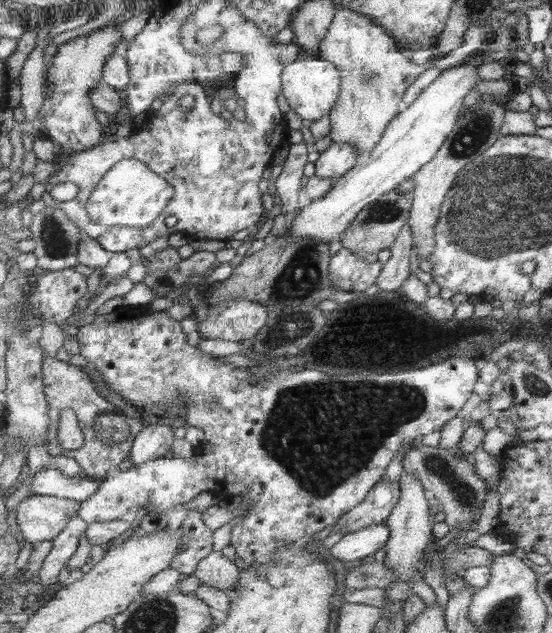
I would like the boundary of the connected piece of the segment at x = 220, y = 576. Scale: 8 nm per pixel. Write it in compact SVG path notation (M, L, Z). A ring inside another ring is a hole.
M213 550L200 560L195 577L209 587L228 592L234 591L240 582L240 567L221 551Z

